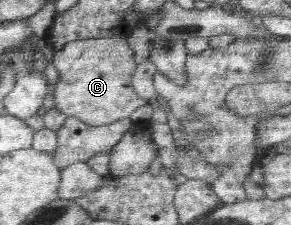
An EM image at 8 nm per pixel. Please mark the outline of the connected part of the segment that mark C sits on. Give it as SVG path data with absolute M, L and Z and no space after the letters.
M97 37L73 40L64 44L52 56L53 66L58 72L53 86L54 108L91 126L105 126L127 119L148 99L140 97L133 89L133 74L137 62L127 39L123 37Z

